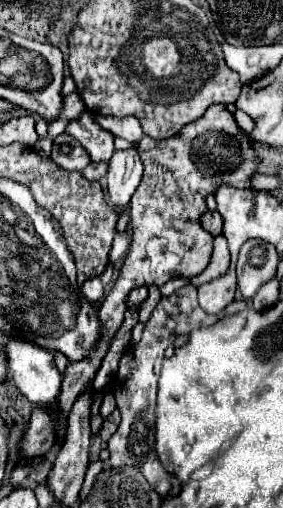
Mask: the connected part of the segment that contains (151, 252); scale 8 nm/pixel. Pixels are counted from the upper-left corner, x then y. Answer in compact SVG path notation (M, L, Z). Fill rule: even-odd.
M225 105L209 107L203 117L189 123L189 127L183 127L181 133L171 139L157 141L143 135L143 139L137 143L137 151L143 161L145 173L135 195L131 197L131 249L115 285L111 287L99 309L99 319L105 327L105 335L101 337L97 355L93 355L93 359L83 359L79 363L67 365L67 375L63 377L63 389L59 395L61 417L69 415L75 399L101 367L101 359L109 349L109 341L123 323L129 291L149 285L163 287L175 277L189 279L193 275L199 275L209 263L213 241L213 235L209 235L199 223L199 217L207 211L205 195L213 193L221 183L237 189L249 189L249 179L257 167L257 153L253 151L253 143L247 139L247 133L237 127L233 115L225 109Z

